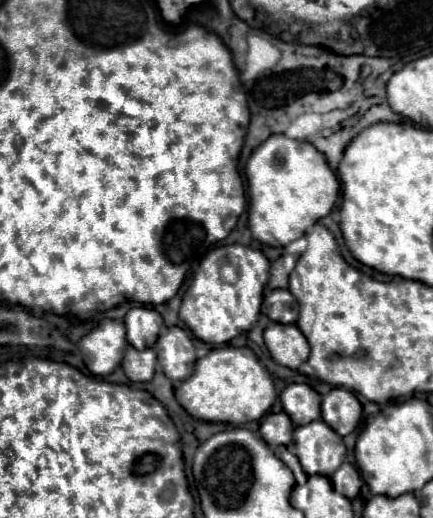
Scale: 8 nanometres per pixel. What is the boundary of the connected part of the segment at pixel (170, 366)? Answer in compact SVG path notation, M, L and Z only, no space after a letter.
M168 327L158 337L154 351L158 363L164 369L164 375L172 381L182 381L190 377L196 363L196 349L188 333L180 327Z

